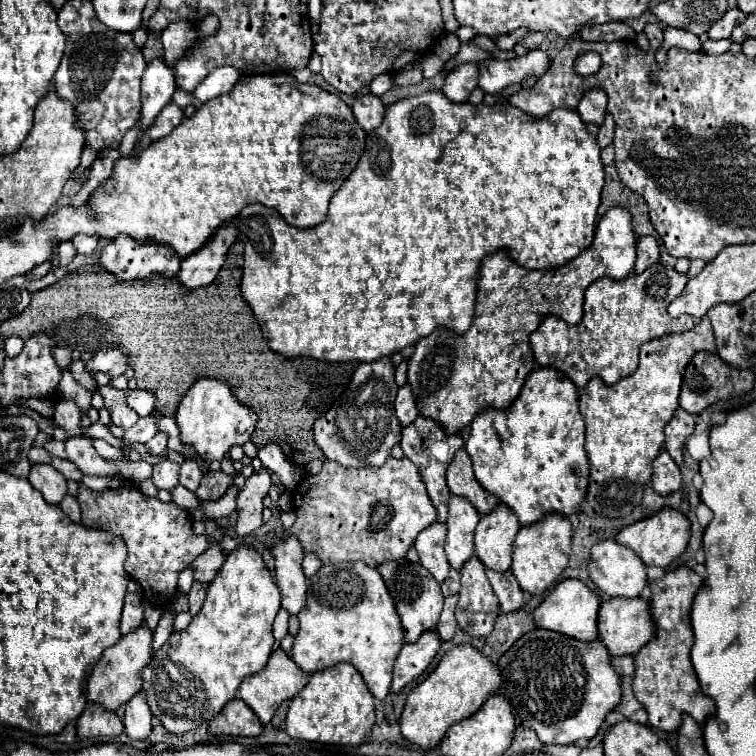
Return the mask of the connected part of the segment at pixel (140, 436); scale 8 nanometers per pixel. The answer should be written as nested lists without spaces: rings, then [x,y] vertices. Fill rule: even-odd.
[[[158,415],[140,417],[138,423],[136,423],[132,429],[124,431],[124,435],[122,435],[122,445],[124,445],[124,449],[134,447],[136,443],[146,443],[146,441],[150,441],[150,439],[156,435],[156,431],[158,431],[158,429],[156,429],[156,417],[158,417]]]

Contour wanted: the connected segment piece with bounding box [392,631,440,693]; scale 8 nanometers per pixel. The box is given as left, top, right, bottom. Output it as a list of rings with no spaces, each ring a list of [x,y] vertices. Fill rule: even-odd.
[[[424,633],[420,641],[406,643],[396,659],[394,665],[394,679],[392,679],[392,693],[400,693],[410,681],[414,681],[418,675],[422,675],[434,655],[440,649],[440,637],[434,633]]]

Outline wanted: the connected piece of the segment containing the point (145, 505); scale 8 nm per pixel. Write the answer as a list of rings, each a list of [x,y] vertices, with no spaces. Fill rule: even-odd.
[[[80,485],[78,505],[82,509],[82,525],[98,527],[116,537],[122,537],[128,547],[126,573],[140,583],[144,597],[160,607],[168,605],[178,593],[178,571],[190,567],[190,563],[208,549],[206,535],[194,535],[192,517],[188,511],[174,503],[162,503],[158,499],[142,495],[134,485],[122,489],[90,491]]]

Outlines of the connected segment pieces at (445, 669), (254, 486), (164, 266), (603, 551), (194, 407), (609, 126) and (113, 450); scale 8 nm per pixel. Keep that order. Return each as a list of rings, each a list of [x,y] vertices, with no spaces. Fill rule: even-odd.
[[[456,645],[452,647],[438,667],[408,693],[406,707],[400,717],[400,729],[402,735],[424,749],[436,747],[450,725],[472,717],[490,695],[500,693],[502,675],[500,669],[484,657],[478,649],[472,645]]]
[[[260,469],[246,481],[244,489],[238,493],[238,499],[236,499],[238,519],[234,525],[234,531],[238,537],[250,535],[262,525],[262,499],[268,495],[270,487],[272,487],[270,471]]]
[[[118,235],[102,249],[100,265],[118,281],[134,281],[152,273],[176,277],[180,259],[166,245],[138,245],[130,237]]]
[[[612,539],[592,547],[588,563],[592,581],[610,597],[638,597],[648,585],[646,565],[630,549]]]
[[[200,379],[194,389],[188,389],[176,411],[176,423],[180,429],[180,441],[190,445],[204,461],[222,461],[222,457],[234,447],[250,441],[258,415],[240,405],[228,385],[216,379]]]
[[[608,113],[604,125],[600,127],[600,133],[598,133],[598,145],[600,145],[600,149],[608,147],[608,145],[612,143],[612,139],[614,139],[614,119],[612,119],[612,115]]]
[[[93,439],[93,446],[98,454],[104,459],[116,460],[118,457],[122,457],[122,449],[114,447],[107,442],[100,439]]]

